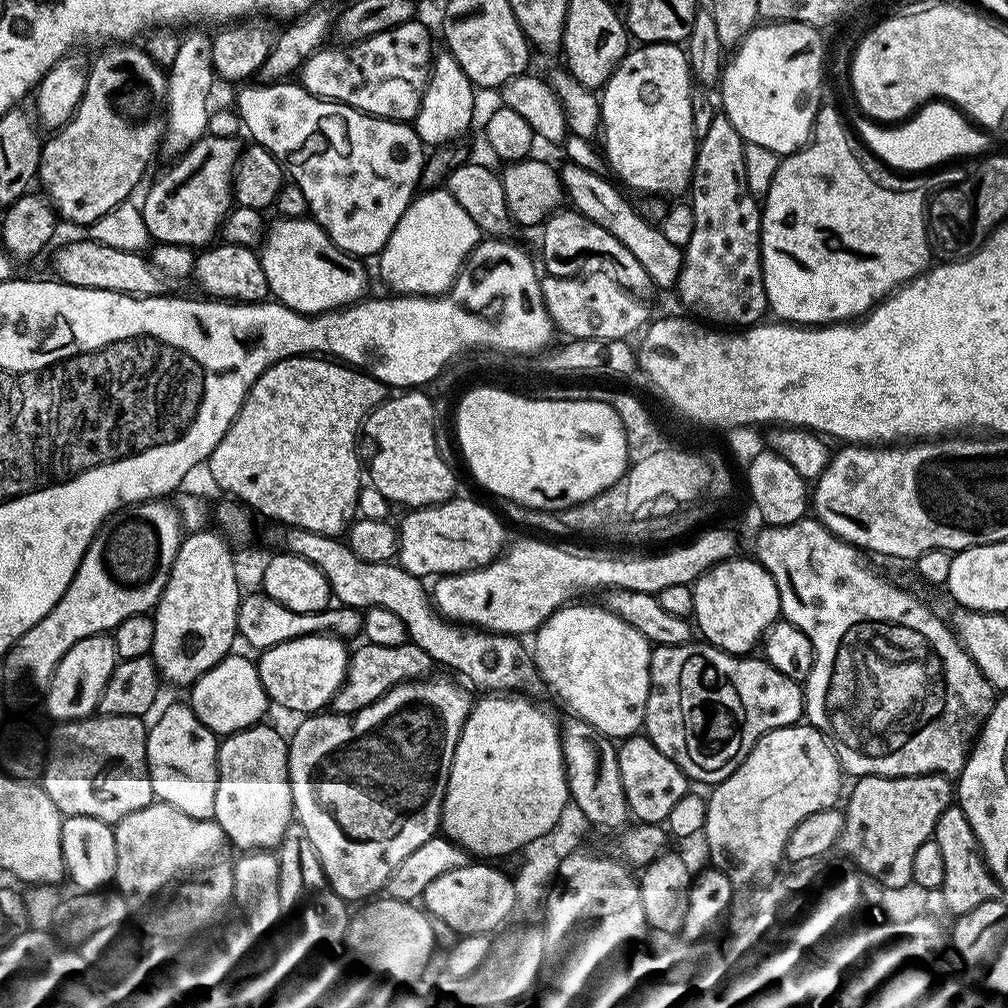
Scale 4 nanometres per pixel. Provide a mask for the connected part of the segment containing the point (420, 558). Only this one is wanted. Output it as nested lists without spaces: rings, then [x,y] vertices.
[[[453,498],[444,504],[430,508],[417,508],[409,511],[404,521],[398,524],[398,563],[410,574],[421,578],[439,578],[452,576],[455,572],[471,572],[474,568],[484,568],[499,560],[505,551],[505,525],[489,510],[487,503],[476,500],[460,500]]]

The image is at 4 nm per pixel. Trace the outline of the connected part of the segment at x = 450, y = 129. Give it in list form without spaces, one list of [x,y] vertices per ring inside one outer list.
[[[444,50],[432,61],[432,75],[428,77],[428,85],[422,98],[422,106],[418,110],[414,127],[420,140],[426,146],[439,146],[459,140],[464,131],[472,124],[472,115],[476,112],[477,89],[466,78],[462,66],[452,57],[452,53]]]

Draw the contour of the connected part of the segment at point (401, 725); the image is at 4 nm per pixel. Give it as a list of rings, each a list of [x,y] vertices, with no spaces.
[[[421,678],[419,680],[406,680],[396,684],[382,698],[378,698],[370,706],[366,706],[361,712],[352,714],[312,714],[296,728],[296,733],[290,736],[288,746],[288,777],[292,783],[292,806],[295,819],[306,828],[310,836],[313,848],[317,852],[321,866],[325,870],[325,876],[332,888],[347,902],[360,900],[367,901],[375,897],[387,885],[388,879],[394,874],[402,861],[422,842],[437,835],[442,824],[442,813],[444,811],[444,791],[448,785],[450,766],[454,758],[454,750],[458,746],[458,738],[462,734],[468,715],[472,712],[474,696],[471,696],[464,688],[459,688],[452,680],[432,680],[433,678]]]

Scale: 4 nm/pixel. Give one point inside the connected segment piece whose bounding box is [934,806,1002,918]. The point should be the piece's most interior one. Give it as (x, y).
(968, 883)

